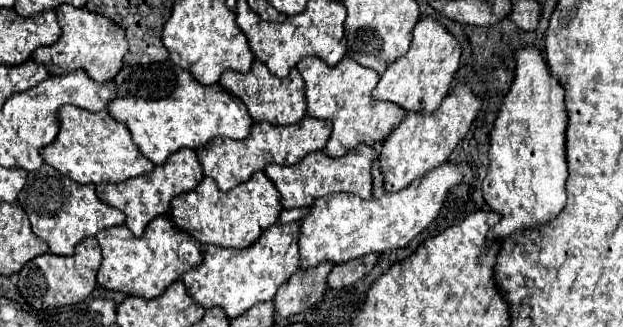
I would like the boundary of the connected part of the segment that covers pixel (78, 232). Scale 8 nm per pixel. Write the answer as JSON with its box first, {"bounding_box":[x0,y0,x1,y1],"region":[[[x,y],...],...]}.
{"bounding_box":[17,163,125,255],"region":[[[45,163],[37,171],[29,173],[17,203],[25,209],[35,235],[43,237],[43,241],[49,243],[49,249],[55,255],[71,255],[75,251],[75,245],[85,237],[95,237],[101,229],[125,223],[123,211],[103,203],[97,197],[93,183],[79,185]]]}

